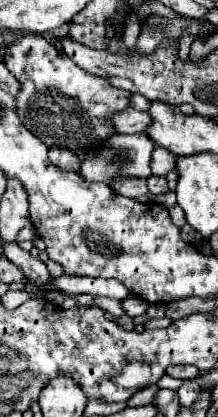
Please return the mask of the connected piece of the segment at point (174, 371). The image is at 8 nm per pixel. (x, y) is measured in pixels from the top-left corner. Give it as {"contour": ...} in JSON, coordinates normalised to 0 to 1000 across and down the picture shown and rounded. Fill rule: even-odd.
{"contour":[[[784,875],[757,894],[803,909],[894,909],[913,899],[913,885],[885,875]]]}

